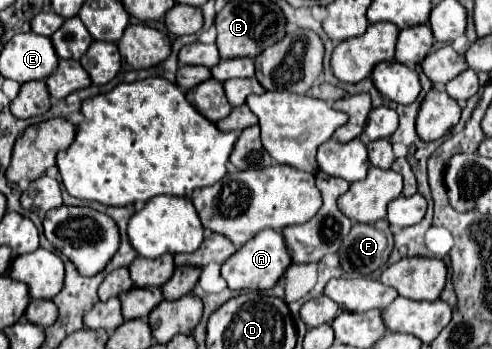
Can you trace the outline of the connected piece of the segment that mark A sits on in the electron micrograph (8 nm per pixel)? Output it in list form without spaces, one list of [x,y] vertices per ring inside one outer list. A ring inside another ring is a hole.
[[[261,230],[221,266],[221,276],[227,280],[227,286],[233,290],[269,290],[279,282],[279,278],[285,276],[289,260],[291,256],[289,250],[285,248],[281,232]]]

